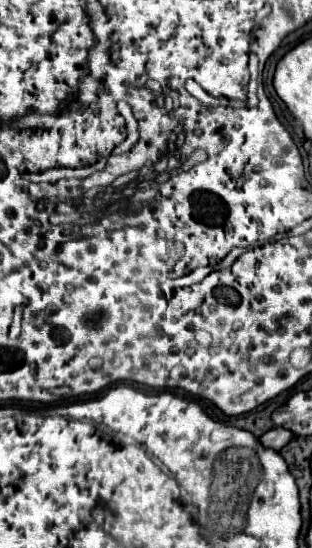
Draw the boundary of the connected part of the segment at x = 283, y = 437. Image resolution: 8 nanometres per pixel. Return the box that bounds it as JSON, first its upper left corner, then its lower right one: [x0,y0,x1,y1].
[260,428,292,452]

